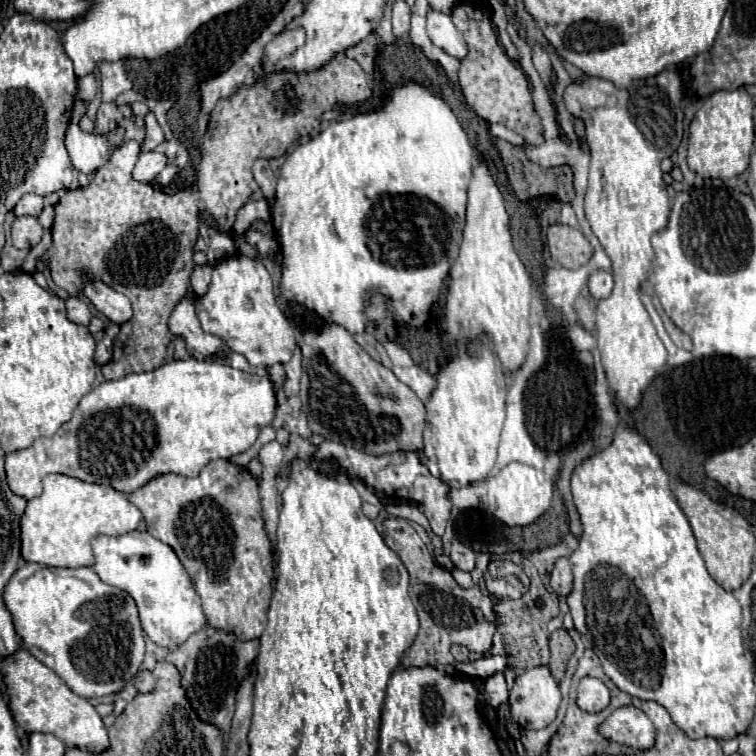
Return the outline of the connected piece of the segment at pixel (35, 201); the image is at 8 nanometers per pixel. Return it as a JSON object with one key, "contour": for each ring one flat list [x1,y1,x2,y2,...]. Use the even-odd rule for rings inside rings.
{"contour":[[25,194,17,206,13,208,13,214,15,216,39,216,43,210,43,198,37,196,37,194]]}

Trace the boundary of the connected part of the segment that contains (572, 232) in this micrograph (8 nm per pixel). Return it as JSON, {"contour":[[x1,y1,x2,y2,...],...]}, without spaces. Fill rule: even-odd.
{"contour":[[553,224,547,230,547,248,553,262,565,268,579,268,593,256,593,246,587,238,571,226]]}

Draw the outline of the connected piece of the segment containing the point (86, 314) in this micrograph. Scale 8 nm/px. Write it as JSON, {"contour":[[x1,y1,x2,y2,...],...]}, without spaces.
{"contour":[[69,298,67,300,67,316,75,324,87,326,89,320,91,320,91,310,89,310,87,300,83,300,83,298]]}

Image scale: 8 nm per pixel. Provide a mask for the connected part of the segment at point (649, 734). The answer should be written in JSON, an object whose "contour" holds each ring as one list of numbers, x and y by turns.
{"contour":[[635,706,617,708,601,726,599,732,621,746,649,750,655,744,655,726,647,714]]}

